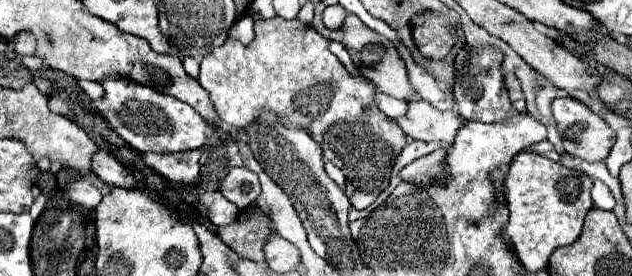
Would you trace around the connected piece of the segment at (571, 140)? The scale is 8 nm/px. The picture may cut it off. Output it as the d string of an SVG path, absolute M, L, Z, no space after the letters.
M555 98L551 102L551 112L557 122L557 130L563 138L563 148L567 154L577 156L585 162L599 162L605 160L613 142L615 142L615 130L597 114L593 114L583 102L573 98Z

